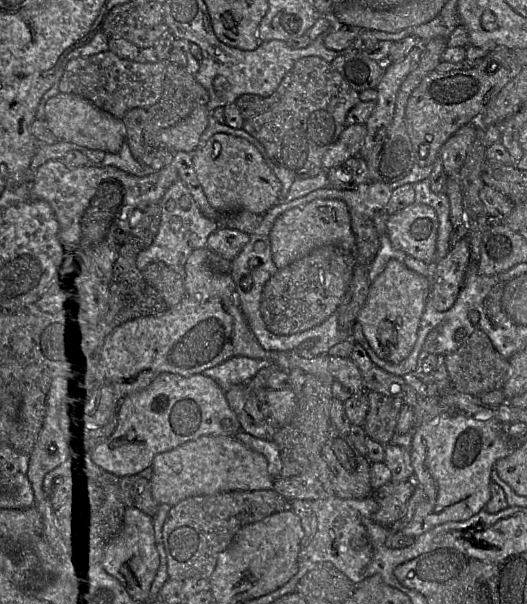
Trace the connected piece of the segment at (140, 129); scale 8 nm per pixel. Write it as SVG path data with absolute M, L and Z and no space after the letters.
M167 63L163 77L163 91L159 100L148 107L129 110L122 118L125 127L125 143L135 160L158 148L158 135L187 118L196 108L205 106L209 101L208 91L199 84L185 67Z

